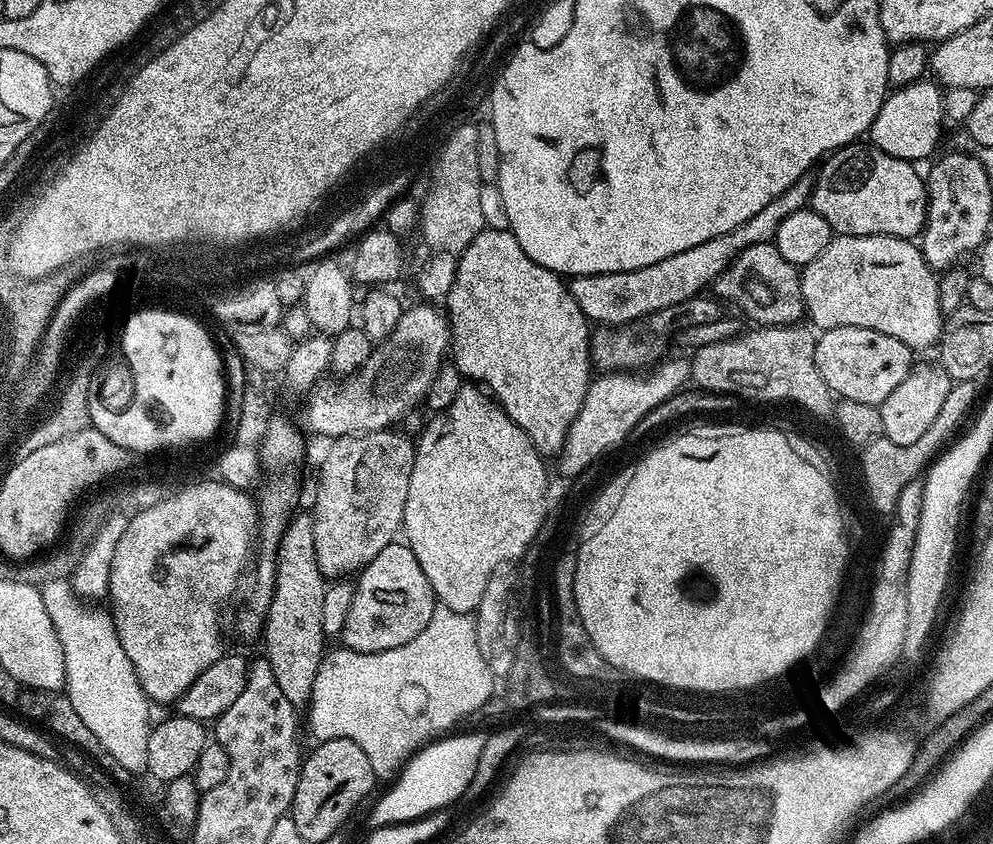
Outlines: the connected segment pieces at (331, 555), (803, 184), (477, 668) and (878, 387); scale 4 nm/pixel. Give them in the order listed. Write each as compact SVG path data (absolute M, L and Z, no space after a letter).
M385 430L382 432L367 432L361 436L338 436L331 441L328 453L320 464L320 481L316 484L316 501L312 504L310 515L313 524L314 550L318 570L325 578L344 578L347 572L355 573L364 565L369 564L378 554L378 550L386 550L386 546L397 539L404 522L404 511L406 510L406 493L410 491L410 470L414 470L414 458L416 457L416 445L411 435L400 430Z
M807 179L799 180L790 190L778 194L770 206L758 210L750 222L742 222L734 230L722 234L718 238L710 238L706 242L698 242L698 246L690 246L690 250L682 250L682 254L670 254L670 258L662 258L662 262L654 262L654 266L642 266L642 270L626 270L614 274L594 274L593 276L574 276L567 281L568 292L578 302L582 314L596 326L619 326L622 324L635 324L649 316L666 310L667 308L679 309L690 298L701 295L723 272L732 265L733 260L742 251L755 244L767 244L775 241L778 226L782 221L794 214L794 210L805 207L812 195L812 184Z
M438 606L430 622L426 622L426 630L410 638L406 646L394 646L394 650L356 652L353 648L337 648L334 652L329 651L318 666L311 700L306 705L306 728L312 731L316 742L334 738L358 742L362 754L370 758L372 774L377 781L391 781L425 744L452 730L457 716L469 708L479 713L477 704L488 694L488 672L481 663L482 650L478 650L476 641L476 622L466 612Z
M838 326L823 329L816 337L814 362L826 386L840 400L866 402L879 406L898 387L898 382L914 366L913 349L907 348L898 338L862 326Z

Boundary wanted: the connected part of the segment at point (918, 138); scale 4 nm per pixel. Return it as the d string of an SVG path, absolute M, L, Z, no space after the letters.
M921 78L912 84L889 91L882 102L882 110L878 110L878 118L874 118L872 123L870 144L894 158L913 162L924 159L927 161L933 155L931 152L940 144L940 127L943 124L946 124L946 117L941 85L935 79Z

